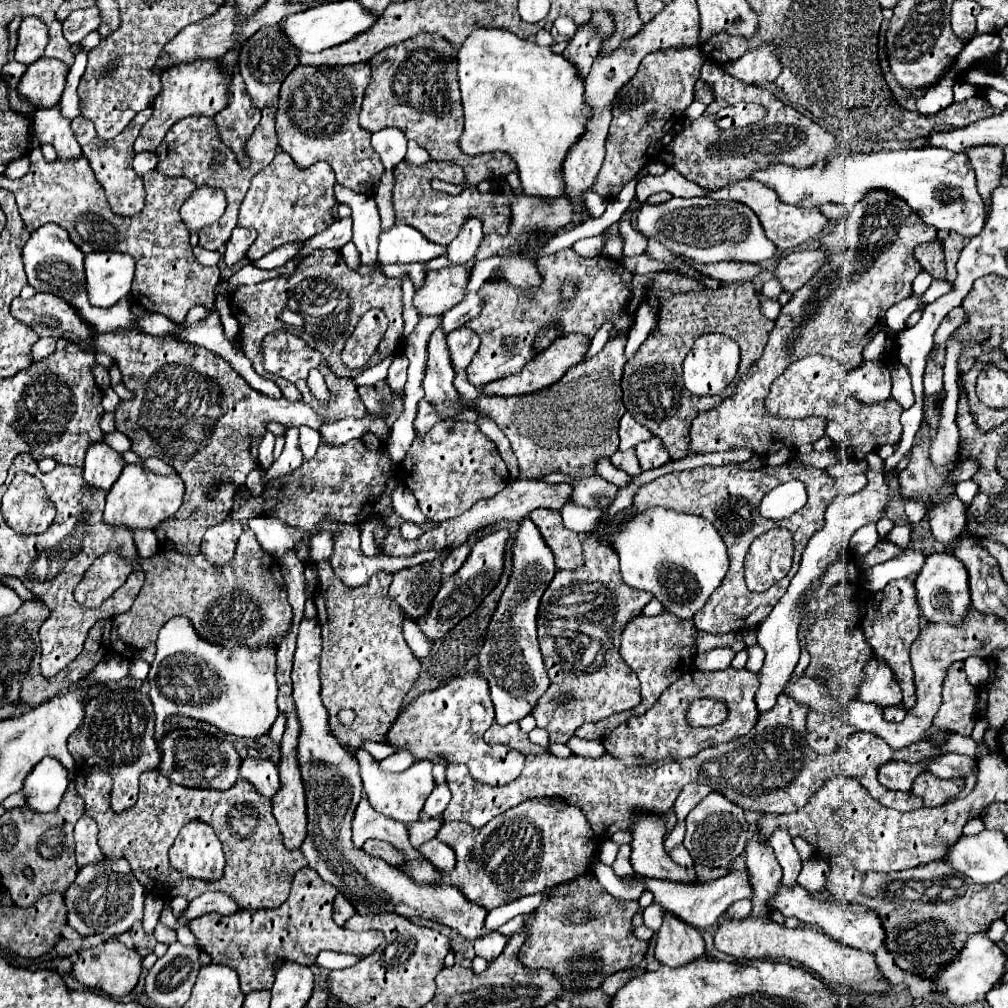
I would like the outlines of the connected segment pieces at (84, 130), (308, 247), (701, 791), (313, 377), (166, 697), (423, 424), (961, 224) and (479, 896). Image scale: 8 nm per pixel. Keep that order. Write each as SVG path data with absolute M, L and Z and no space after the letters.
M151 108L147 110L141 110L135 114L135 118L129 122L129 126L119 134L115 136L115 140L99 140L91 120L83 118L83 116L77 116L73 120L73 132L77 136L77 142L81 146L81 152L85 154L85 158L89 160L93 172L95 172L95 180L103 186L105 194L107 194L107 200L109 200L109 206L115 214L119 216L135 216L137 212L143 210L143 178L135 174L131 162L133 162L133 142L141 130L141 126L151 118Z
M343 218L337 220L335 224L331 224L327 230L323 230L321 234L309 238L297 252L297 260L303 260L305 256L309 256L313 250L319 248L331 248L331 250L341 250L349 240L351 240L353 232L351 232L351 218Z
M687 784L687 786L681 790L681 794L679 794L679 798L677 798L675 806L673 806L673 810L675 810L675 814L677 814L677 820L685 820L685 816L687 816L709 792L713 792L713 788L707 786L707 784Z
M311 370L311 374L309 374L309 388L311 388L311 392L315 394L317 400L321 400L321 402L327 400L327 390L325 390L325 384L323 384L323 376L317 370Z
M183 616L171 618L157 636L157 656L149 672L149 698L155 708L155 740L161 738L161 724L167 716L189 716L209 722L219 730L241 736L259 738L275 724L277 710L277 664L273 644L263 648L221 648L201 640L191 622Z
M423 398L423 400L419 402L419 414L417 414L417 418L415 418L415 430L417 430L417 434L425 434L425 432L431 430L433 424L439 422L439 420L441 420L439 412Z
M919 148L919 150L883 150L883 152L841 152L827 160L825 166L813 164L811 168L795 168L787 164L773 164L751 174L753 180L773 188L777 198L795 206L819 206L819 204L843 204L855 206L867 192L887 190L893 196L903 198L911 210L921 216L925 224L933 224L937 230L955 230L967 238L973 238L983 230L985 208L979 196L975 172L971 170L965 152L955 154L943 148Z
M531 798L523 804L509 808L507 812L493 818L483 828L473 828L467 822L443 822L437 838L445 844L449 844L457 852L457 866L449 874L449 880L453 886L461 886L463 894L487 908L493 910L501 904L513 902L517 898L523 898L527 894L541 892L543 888L551 888L555 884L561 884L563 880L569 880L571 876L577 876L579 872L585 872L593 858L597 856L597 842L595 834L583 814L581 808L567 804L561 798Z

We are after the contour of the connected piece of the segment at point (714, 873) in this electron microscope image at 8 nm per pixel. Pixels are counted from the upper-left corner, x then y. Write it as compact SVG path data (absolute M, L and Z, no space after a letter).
M695 864L695 870L697 870L697 874L699 876L703 876L703 880L717 880L717 878L721 878L721 876L725 876L727 874L727 868L705 868L705 866L699 866L699 864Z

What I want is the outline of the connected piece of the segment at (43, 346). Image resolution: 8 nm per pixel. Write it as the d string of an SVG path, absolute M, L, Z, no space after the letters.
M41 338L41 340L33 346L33 360L47 358L51 352L55 352L55 344L57 344L57 338Z

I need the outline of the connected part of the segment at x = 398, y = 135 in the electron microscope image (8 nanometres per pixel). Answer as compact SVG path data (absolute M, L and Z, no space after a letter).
M383 128L373 134L371 138L373 148L381 156L381 162L385 170L393 170L395 164L405 160L405 150L407 150L407 138L399 128Z

